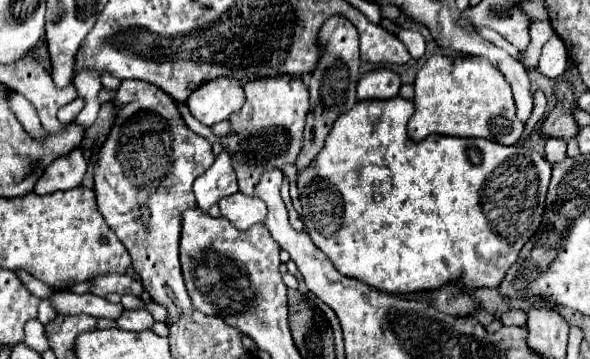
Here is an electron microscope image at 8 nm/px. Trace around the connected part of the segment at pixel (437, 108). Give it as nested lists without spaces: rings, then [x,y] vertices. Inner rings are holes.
[[[432,55],[416,73],[416,113],[408,123],[408,137],[422,141],[428,135],[484,137],[502,145],[516,145],[524,133],[524,121],[516,117],[512,91],[504,75],[482,57]]]

